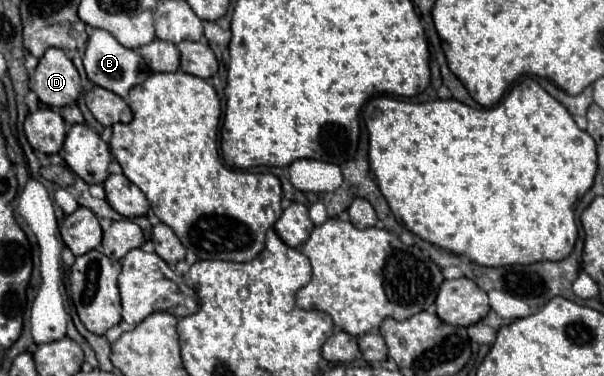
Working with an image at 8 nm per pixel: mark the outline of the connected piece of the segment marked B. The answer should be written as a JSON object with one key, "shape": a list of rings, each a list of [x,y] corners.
{"shape":[[[94,30],[94,34],[88,38],[86,54],[84,54],[82,62],[84,62],[84,68],[86,68],[86,74],[88,74],[90,82],[94,82],[96,86],[102,86],[102,88],[106,88],[106,90],[110,90],[110,92],[114,92],[122,98],[128,96],[132,86],[136,86],[138,82],[144,82],[150,76],[150,68],[146,66],[144,58],[136,50],[124,48],[106,30]]]}

